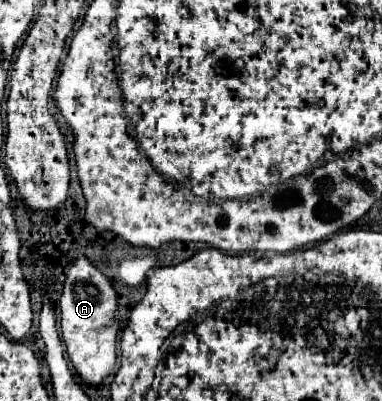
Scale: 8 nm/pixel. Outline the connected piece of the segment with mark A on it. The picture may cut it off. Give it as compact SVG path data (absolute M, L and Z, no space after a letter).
M79 257L69 267L59 307L61 307L61 335L77 375L87 385L99 385L111 373L117 361L119 321L115 313L117 293L113 285L85 257Z

